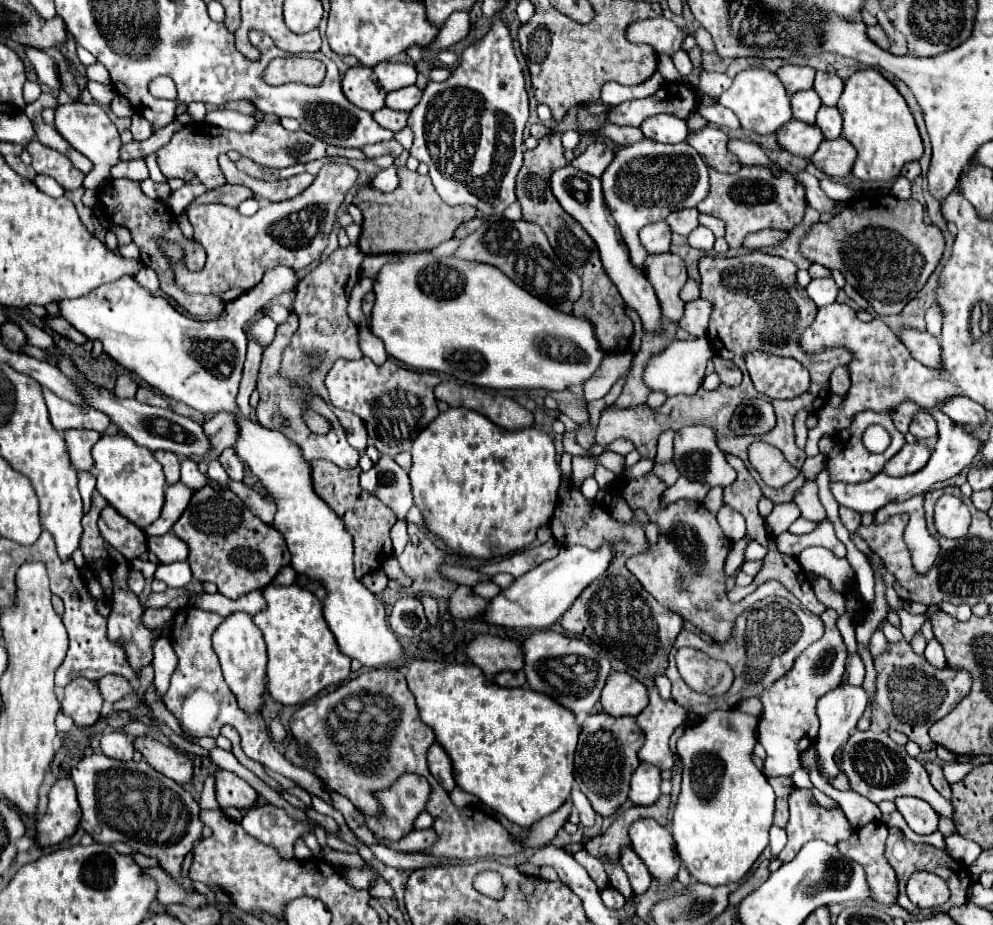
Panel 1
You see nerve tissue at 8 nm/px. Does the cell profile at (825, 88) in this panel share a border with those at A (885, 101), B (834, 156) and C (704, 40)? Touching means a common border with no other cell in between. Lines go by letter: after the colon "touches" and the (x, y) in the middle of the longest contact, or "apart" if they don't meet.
A: touches (840, 94)
B: apart
C: apart

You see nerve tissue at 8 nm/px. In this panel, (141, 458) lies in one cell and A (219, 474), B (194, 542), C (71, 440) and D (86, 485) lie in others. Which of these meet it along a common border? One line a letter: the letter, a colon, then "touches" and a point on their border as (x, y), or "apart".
A: apart
B: apart
C: touches (92, 454)
D: touches (95, 478)

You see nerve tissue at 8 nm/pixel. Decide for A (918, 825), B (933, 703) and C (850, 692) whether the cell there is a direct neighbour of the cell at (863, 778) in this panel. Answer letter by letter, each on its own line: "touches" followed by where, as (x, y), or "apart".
A: touches (920, 799)
B: touches (879, 728)
C: touches (846, 741)

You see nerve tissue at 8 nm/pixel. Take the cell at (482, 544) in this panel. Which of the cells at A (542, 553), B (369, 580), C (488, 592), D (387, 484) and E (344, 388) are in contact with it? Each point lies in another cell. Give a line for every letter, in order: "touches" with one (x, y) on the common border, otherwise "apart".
A: touches (494, 559)
B: apart
C: apart
D: touches (411, 488)
E: touches (422, 430)

